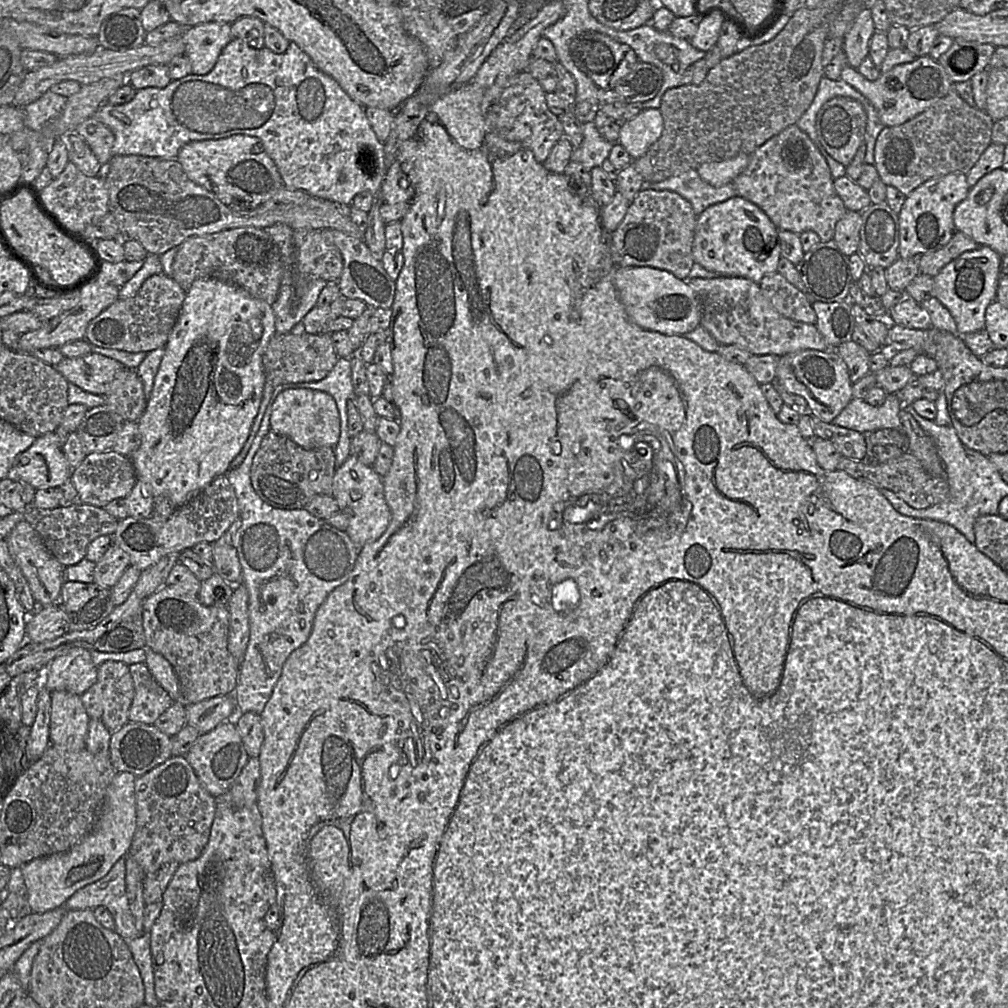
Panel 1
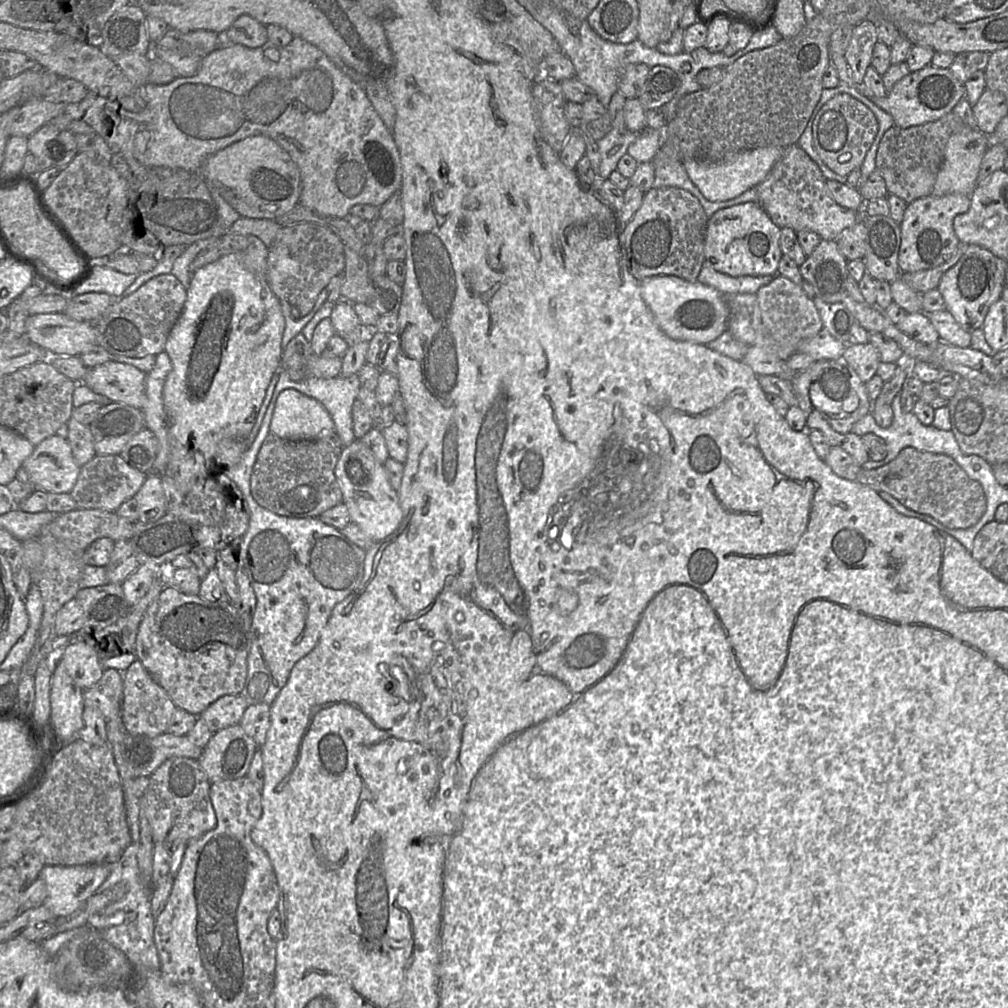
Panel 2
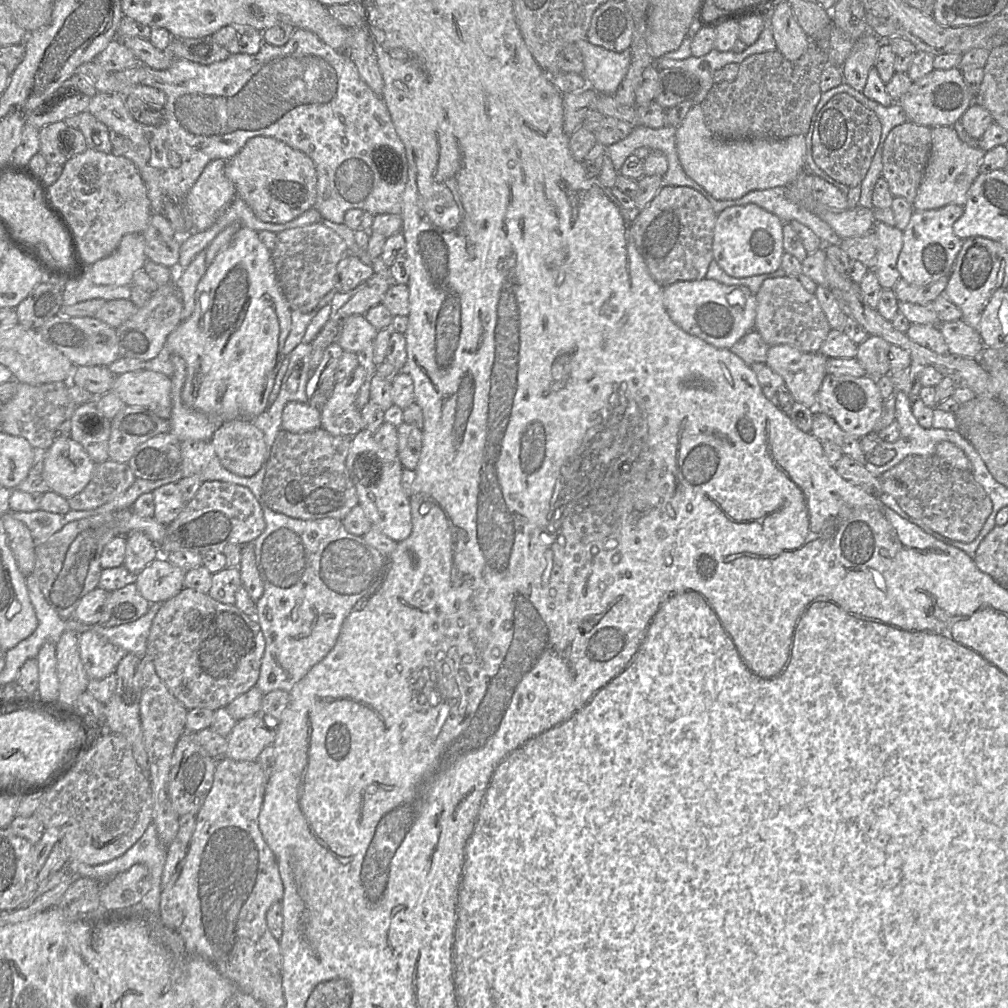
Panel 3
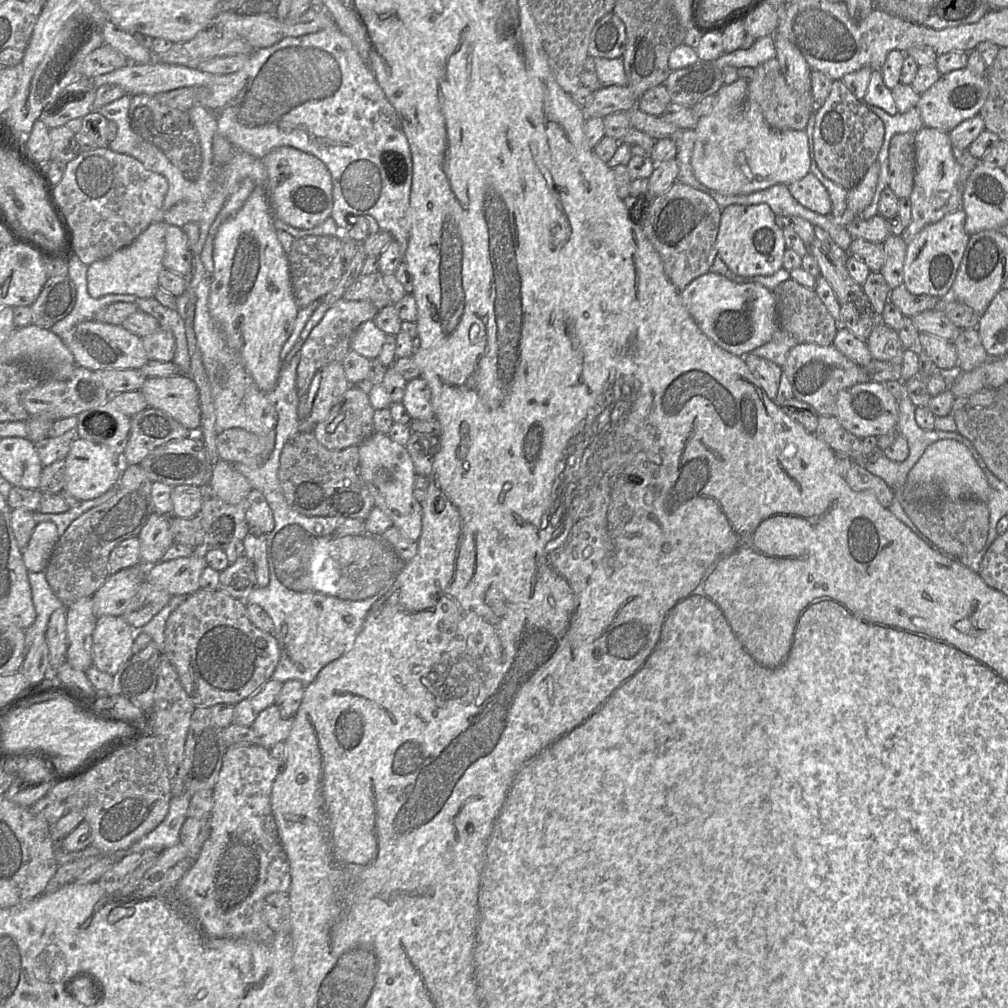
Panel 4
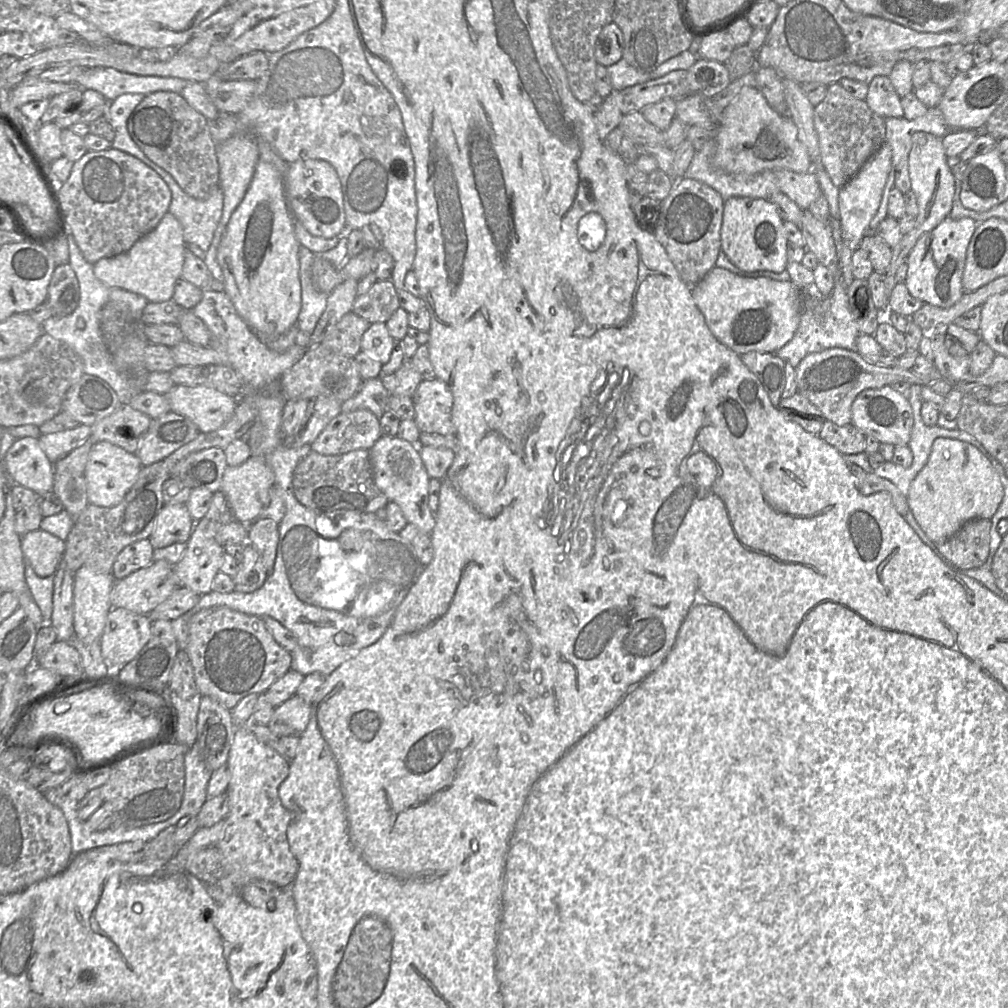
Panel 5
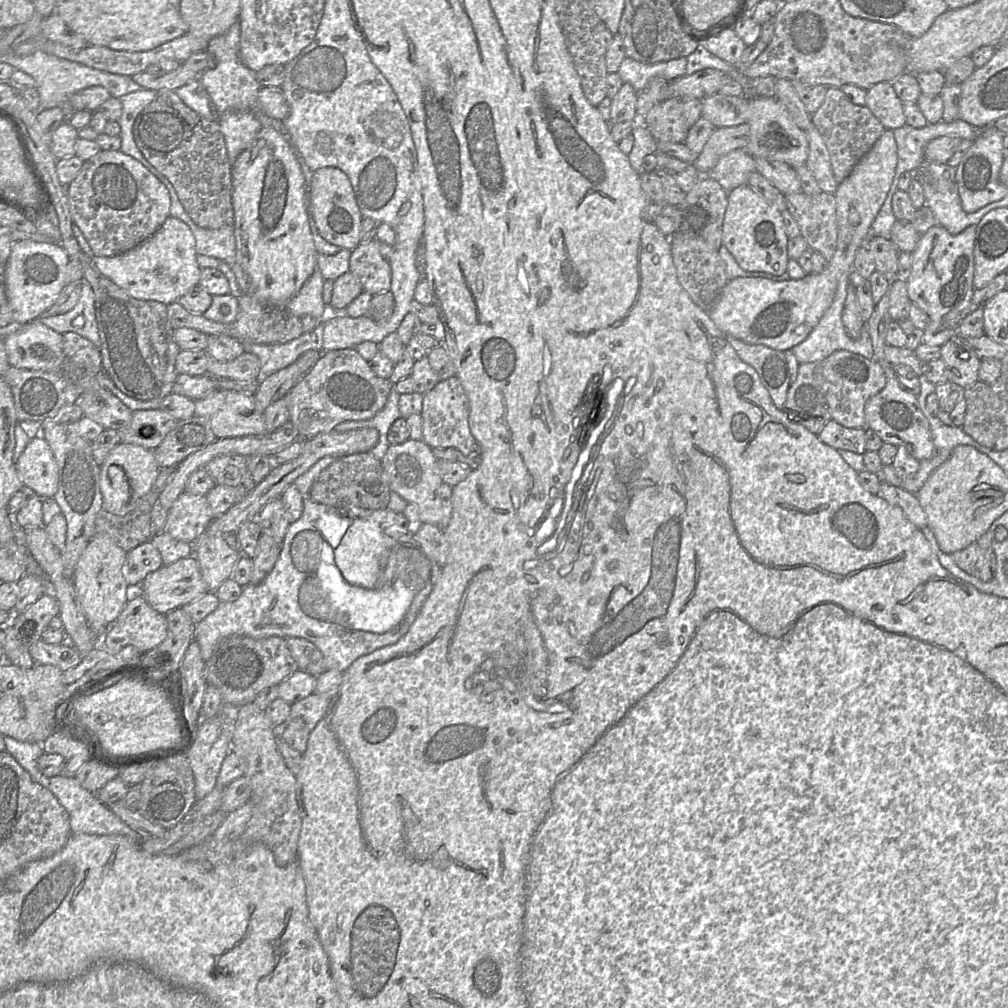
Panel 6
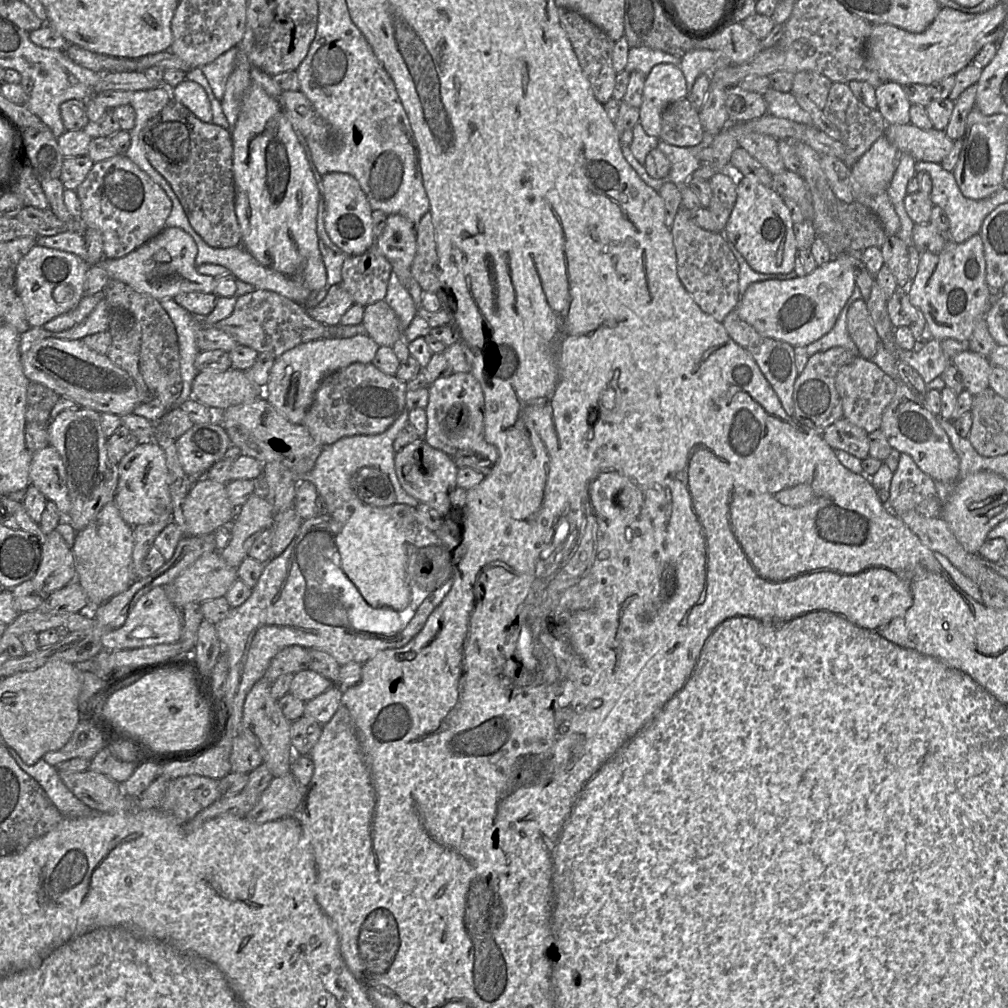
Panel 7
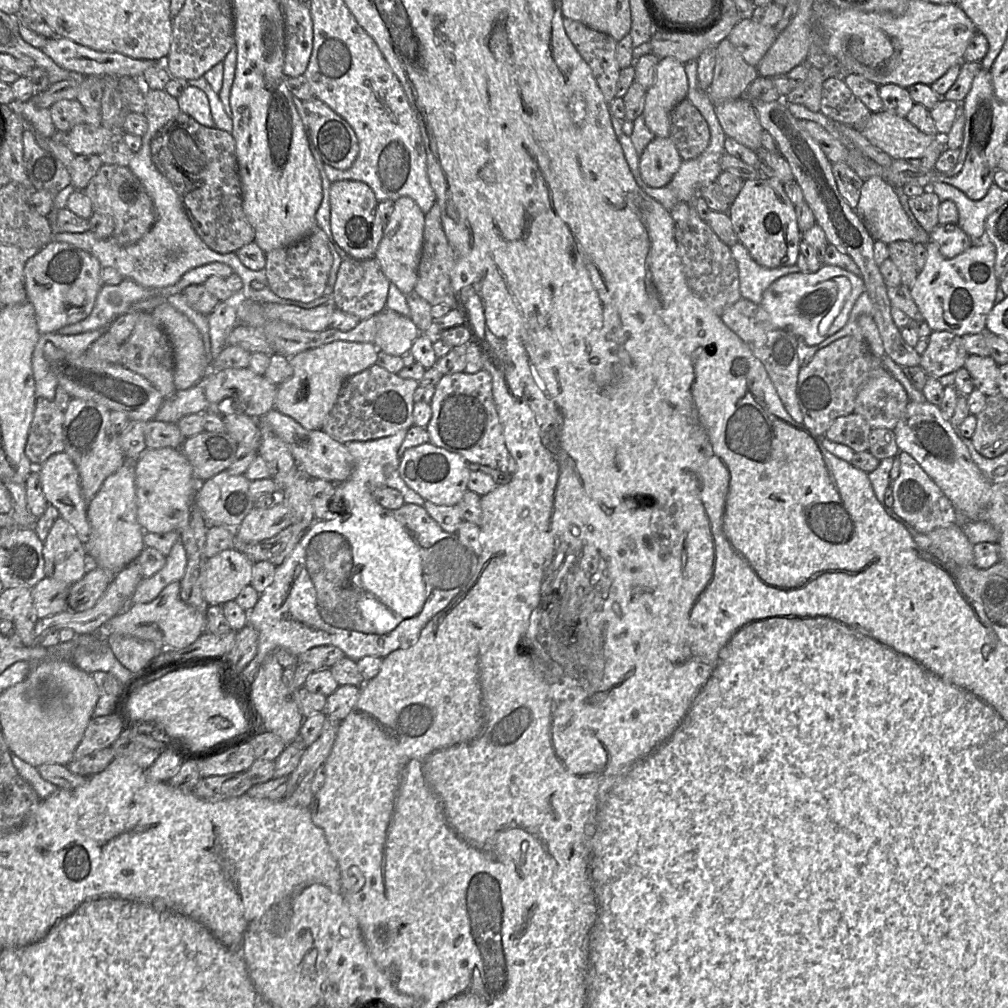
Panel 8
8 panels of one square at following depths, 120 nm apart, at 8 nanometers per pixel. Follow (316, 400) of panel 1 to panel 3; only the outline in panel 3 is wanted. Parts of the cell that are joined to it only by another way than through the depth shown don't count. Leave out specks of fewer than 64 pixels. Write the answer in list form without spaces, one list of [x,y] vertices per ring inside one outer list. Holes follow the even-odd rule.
[[[288,402],[282,412],[282,430],[300,433],[321,428],[321,410],[309,403]]]

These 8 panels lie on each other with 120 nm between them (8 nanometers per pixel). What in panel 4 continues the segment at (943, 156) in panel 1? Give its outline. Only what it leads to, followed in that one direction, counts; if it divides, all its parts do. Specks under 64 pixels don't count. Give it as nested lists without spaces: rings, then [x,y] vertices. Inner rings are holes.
[[[895,134],[889,147],[889,187],[899,198],[910,198],[915,174],[915,134]]]

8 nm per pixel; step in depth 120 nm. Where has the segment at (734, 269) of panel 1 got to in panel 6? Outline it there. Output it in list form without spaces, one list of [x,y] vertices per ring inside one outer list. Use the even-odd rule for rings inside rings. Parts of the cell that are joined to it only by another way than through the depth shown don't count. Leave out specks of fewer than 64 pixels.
[[[748,184],[740,185],[728,193],[728,205],[722,227],[722,245],[729,250],[743,270],[767,272],[775,276],[787,272],[788,239],[782,212]]]

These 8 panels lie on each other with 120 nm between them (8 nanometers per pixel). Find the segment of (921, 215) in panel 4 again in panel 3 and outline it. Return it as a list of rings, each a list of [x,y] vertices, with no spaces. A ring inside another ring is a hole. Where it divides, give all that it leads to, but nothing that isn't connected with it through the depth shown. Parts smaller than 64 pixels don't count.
[[[953,126],[932,127],[932,143],[927,166],[917,195],[912,204],[913,210],[924,211],[938,209],[949,204],[964,206],[967,193],[974,180],[980,174],[980,165],[986,151],[964,143]]]

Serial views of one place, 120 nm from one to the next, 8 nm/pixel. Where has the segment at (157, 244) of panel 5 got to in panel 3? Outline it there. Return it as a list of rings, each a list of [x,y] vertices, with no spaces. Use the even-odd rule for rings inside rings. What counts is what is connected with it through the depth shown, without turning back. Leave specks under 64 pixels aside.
[[[127,234],[110,255],[90,265],[92,282],[103,286],[131,286],[134,272],[143,268],[146,260],[143,234]]]

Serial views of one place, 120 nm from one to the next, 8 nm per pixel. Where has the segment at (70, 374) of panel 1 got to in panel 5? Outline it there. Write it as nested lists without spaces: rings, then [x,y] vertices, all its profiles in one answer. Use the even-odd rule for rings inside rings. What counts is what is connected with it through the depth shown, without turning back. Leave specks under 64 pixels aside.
[[[175,384],[164,396],[171,411],[190,419],[200,432],[212,432],[222,427],[239,403],[239,398],[204,385]]]

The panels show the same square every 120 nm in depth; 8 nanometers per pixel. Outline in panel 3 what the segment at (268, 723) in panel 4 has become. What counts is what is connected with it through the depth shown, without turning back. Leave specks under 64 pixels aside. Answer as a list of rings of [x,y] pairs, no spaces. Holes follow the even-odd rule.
[[[261,715],[238,720],[226,736],[224,757],[235,761],[255,761],[265,747],[272,745],[275,735],[275,730],[266,726]]]

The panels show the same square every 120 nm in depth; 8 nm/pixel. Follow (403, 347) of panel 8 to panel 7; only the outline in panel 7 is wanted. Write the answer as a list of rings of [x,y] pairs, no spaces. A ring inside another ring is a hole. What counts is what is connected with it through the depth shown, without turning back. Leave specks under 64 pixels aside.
[[[383,300],[365,307],[362,324],[366,335],[371,337],[379,347],[392,347],[395,342],[403,338],[396,313]]]

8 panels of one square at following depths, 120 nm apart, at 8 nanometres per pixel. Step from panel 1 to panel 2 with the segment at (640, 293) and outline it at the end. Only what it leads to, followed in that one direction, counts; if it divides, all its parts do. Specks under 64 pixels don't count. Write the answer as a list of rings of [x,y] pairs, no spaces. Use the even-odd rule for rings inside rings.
[[[658,275],[640,281],[640,292],[656,324],[671,339],[708,344],[727,330],[726,297],[711,286],[678,276]]]

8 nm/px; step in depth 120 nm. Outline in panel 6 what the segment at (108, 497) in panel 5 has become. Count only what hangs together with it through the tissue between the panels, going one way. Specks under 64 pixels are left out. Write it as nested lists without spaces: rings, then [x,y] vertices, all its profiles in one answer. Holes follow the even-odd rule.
[[[132,444],[116,445],[101,464],[100,490],[103,509],[119,516],[131,512],[139,500],[153,488],[159,471],[160,467],[152,450]]]

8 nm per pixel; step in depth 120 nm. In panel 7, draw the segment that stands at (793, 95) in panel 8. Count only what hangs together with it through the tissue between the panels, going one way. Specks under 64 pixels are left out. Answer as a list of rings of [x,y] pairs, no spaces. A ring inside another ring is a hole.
[[[800,71],[794,74],[791,93],[804,96],[822,110],[825,106],[832,81],[814,71]]]

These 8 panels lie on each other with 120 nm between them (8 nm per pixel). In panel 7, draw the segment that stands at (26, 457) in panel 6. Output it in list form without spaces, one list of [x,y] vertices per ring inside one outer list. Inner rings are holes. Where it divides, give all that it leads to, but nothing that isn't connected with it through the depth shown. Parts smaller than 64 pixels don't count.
[[[47,446],[32,453],[29,469],[30,484],[59,509],[61,520],[68,520],[71,503],[66,484],[66,470],[55,448]]]

